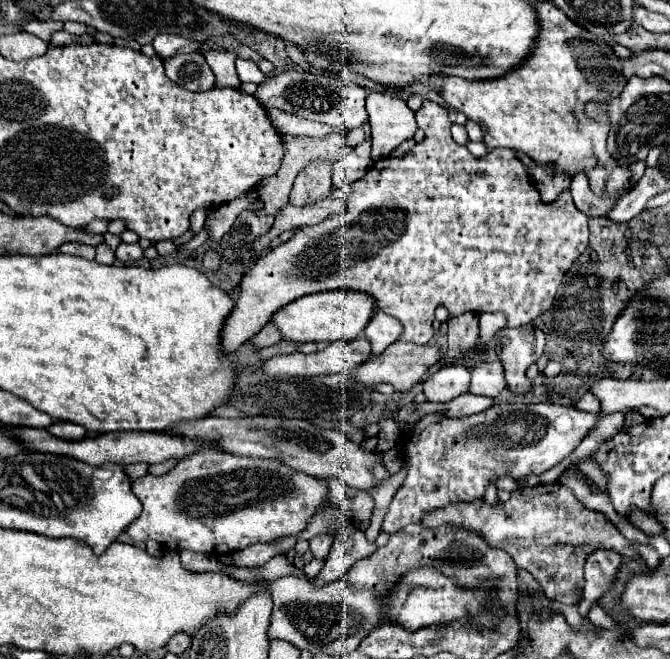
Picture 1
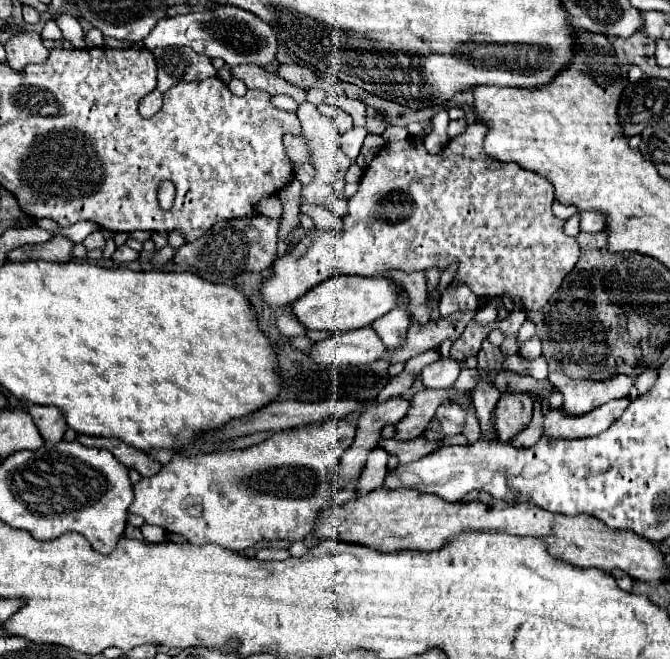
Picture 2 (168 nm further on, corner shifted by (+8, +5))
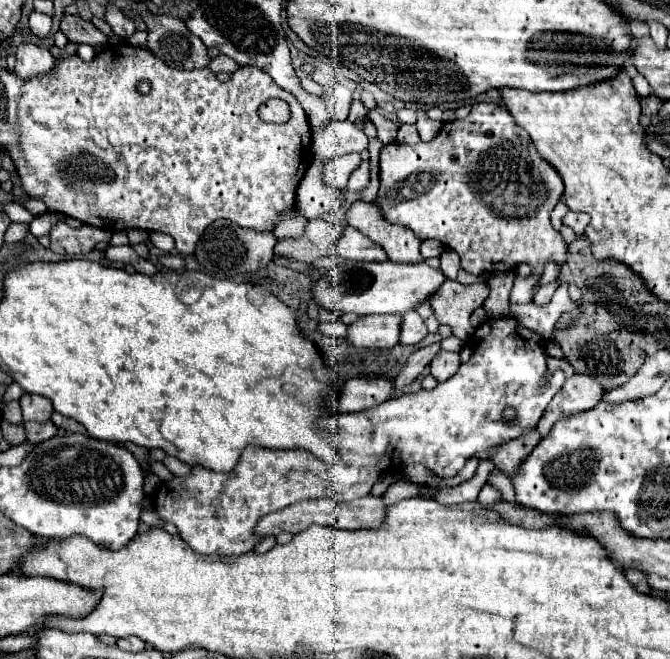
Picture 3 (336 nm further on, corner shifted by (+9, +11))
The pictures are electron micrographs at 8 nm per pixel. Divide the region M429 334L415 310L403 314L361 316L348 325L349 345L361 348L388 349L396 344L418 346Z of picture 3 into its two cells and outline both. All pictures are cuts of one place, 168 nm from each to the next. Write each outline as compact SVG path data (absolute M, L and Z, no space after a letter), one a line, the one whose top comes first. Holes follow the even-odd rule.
M415 310L402 314L401 333L399 344L418 346L419 343L429 334L428 328L420 315Z
M402 314L361 316L348 325L349 345L361 348L388 349L399 344Z

